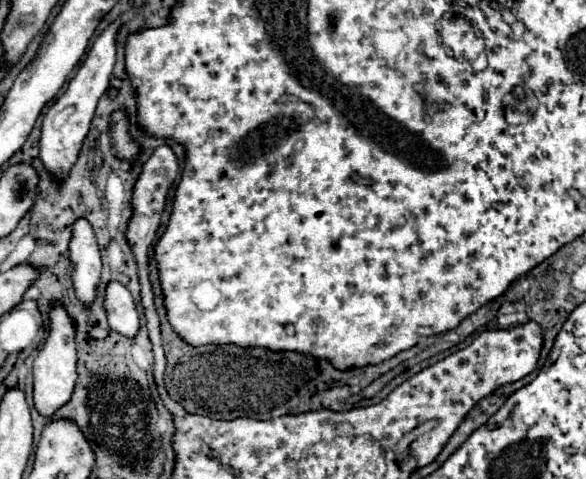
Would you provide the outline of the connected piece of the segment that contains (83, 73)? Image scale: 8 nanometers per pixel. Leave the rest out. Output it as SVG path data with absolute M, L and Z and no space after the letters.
M114 21L98 35L98 39L92 43L84 63L80 65L76 77L68 83L66 91L56 99L56 103L44 115L42 137L40 137L40 159L48 167L48 171L52 171L56 181L62 181L68 175L68 171L72 169L72 165L76 163L82 141L84 141L84 137L90 129L90 121L94 117L96 103L110 87L112 69L116 63L116 35L120 31L120 25L122 25L122 21Z

